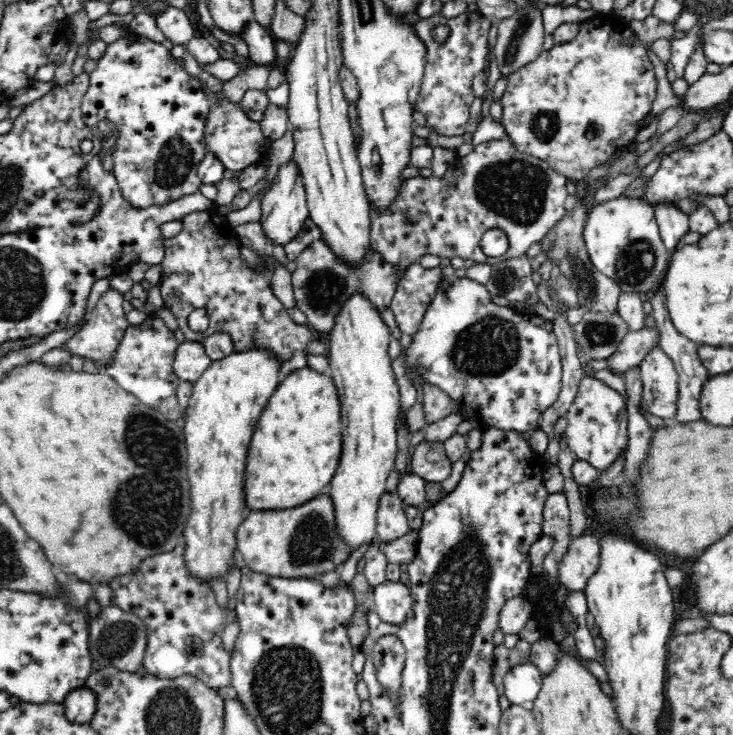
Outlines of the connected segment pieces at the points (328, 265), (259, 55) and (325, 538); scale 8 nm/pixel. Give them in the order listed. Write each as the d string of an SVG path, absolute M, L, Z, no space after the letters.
M323 240L312 242L306 250L296 259L296 269L291 273L291 282L293 284L293 296L296 307L306 315L308 324L321 336L326 345L327 338L334 326L334 316L338 309L342 308L344 301L354 292L362 291L366 297L372 300L375 308L382 311L390 308L390 301L397 289L397 282L402 274L400 270L394 268L391 264L383 262L377 252L370 250L370 254L364 258L362 268L349 268L341 264Z
M258 21L250 22L244 30L244 38L249 48L249 56L257 65L270 64L276 56L276 43L271 30L268 31Z
M320 494L302 506L296 505L296 508L286 508L286 510L254 509L246 515L246 520L240 524L240 528L236 532L236 544L246 566L253 571L282 578L312 579L322 576L326 572L337 570L338 566L342 566L353 552L350 543L338 531L336 509L334 509L334 501L330 494Z

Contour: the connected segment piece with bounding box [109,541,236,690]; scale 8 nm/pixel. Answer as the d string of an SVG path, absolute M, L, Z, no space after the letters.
M181 541L172 552L164 552L150 556L142 562L138 572L118 576L109 586L116 593L114 604L125 609L132 609L142 617L148 627L148 642L143 658L143 667L154 676L162 680L172 680L178 676L192 675L206 683L208 686L219 689L229 688L231 682L230 655L224 649L221 636L224 628L234 622L234 609L224 609L216 602L213 591L191 578L183 566L183 542Z

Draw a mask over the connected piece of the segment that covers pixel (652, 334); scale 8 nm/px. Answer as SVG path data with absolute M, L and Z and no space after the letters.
M644 326L630 332L620 349L608 357L608 370L623 376L630 368L639 366L641 360L659 345L661 330L658 326Z

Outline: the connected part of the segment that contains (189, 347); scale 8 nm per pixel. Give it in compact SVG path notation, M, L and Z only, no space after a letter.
M186 340L177 348L173 370L180 382L194 384L203 376L212 362L201 343Z

